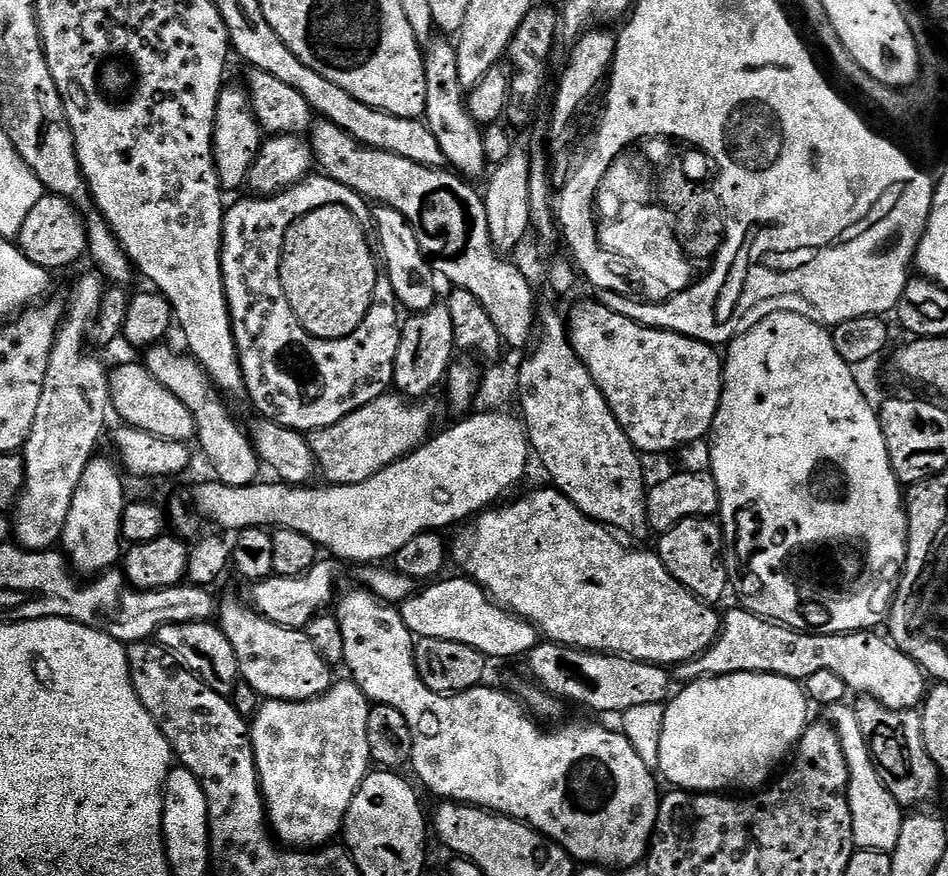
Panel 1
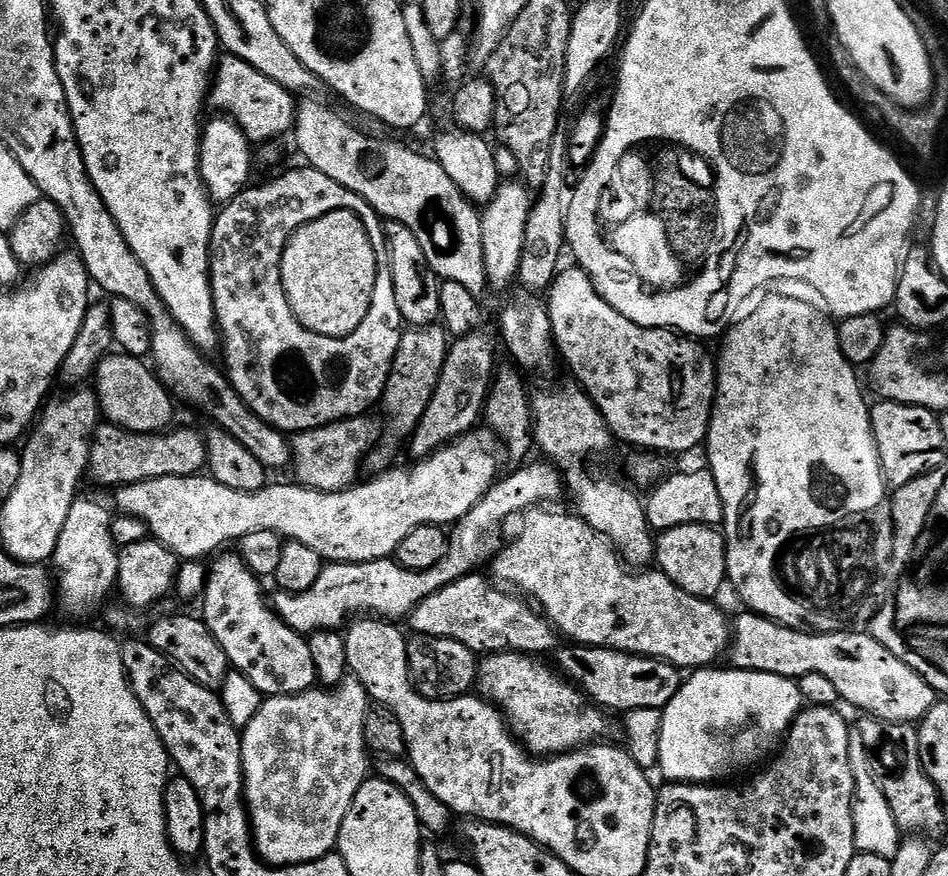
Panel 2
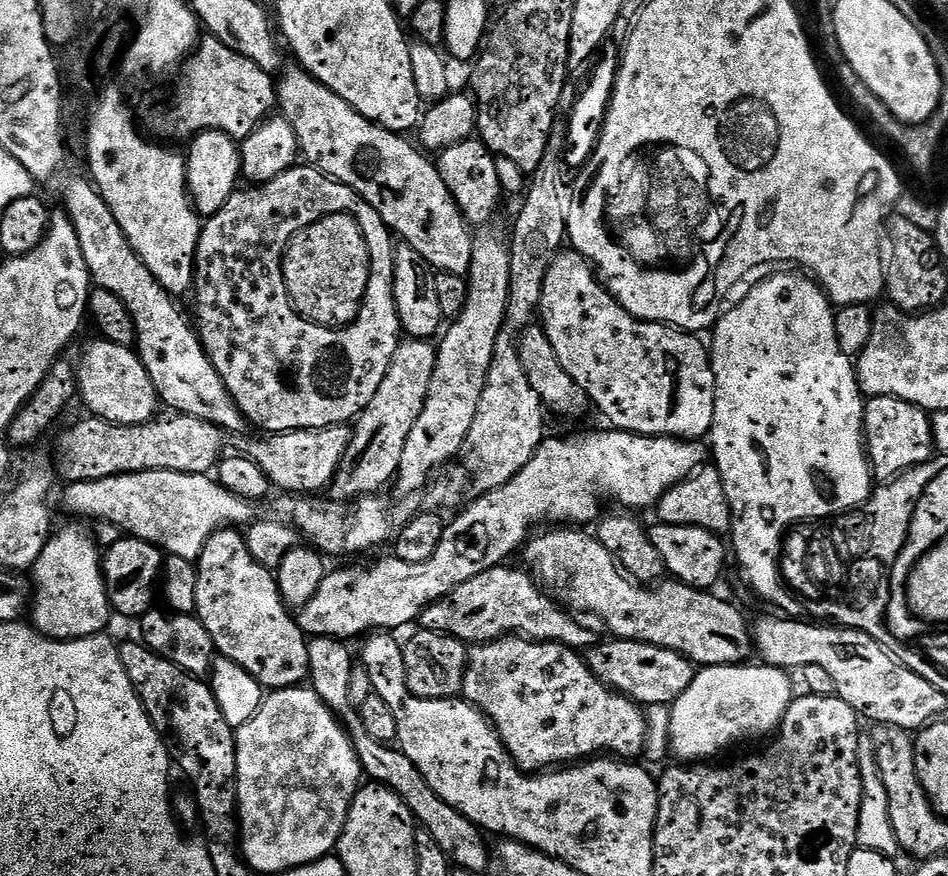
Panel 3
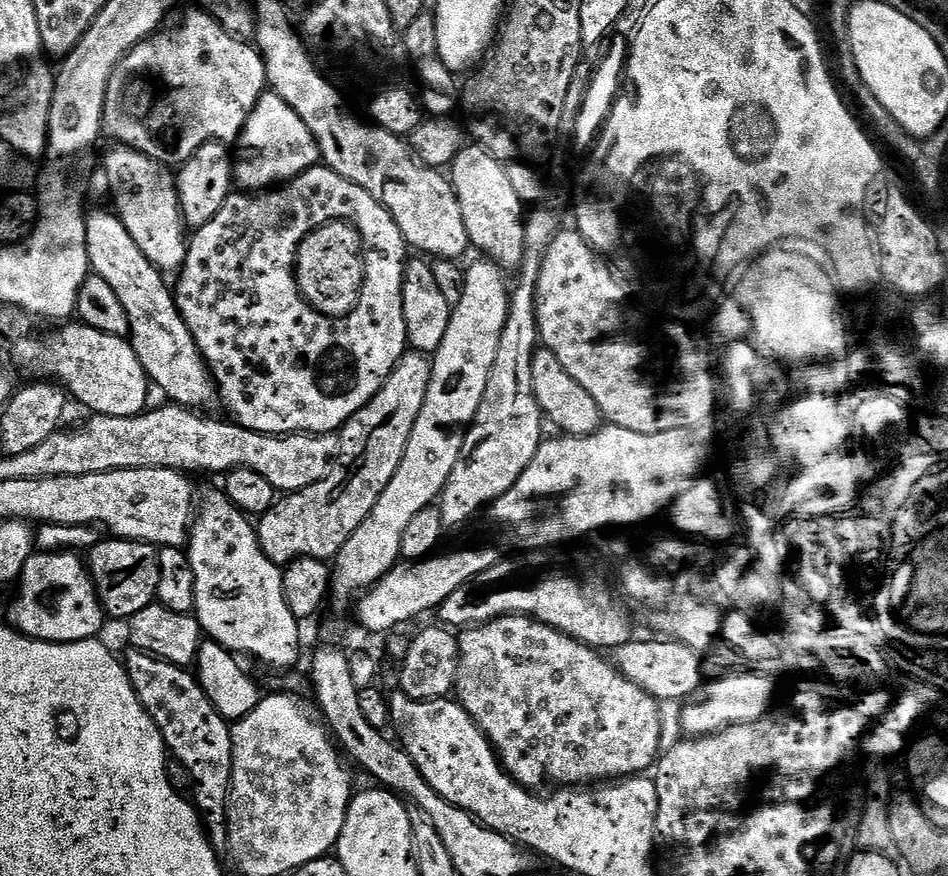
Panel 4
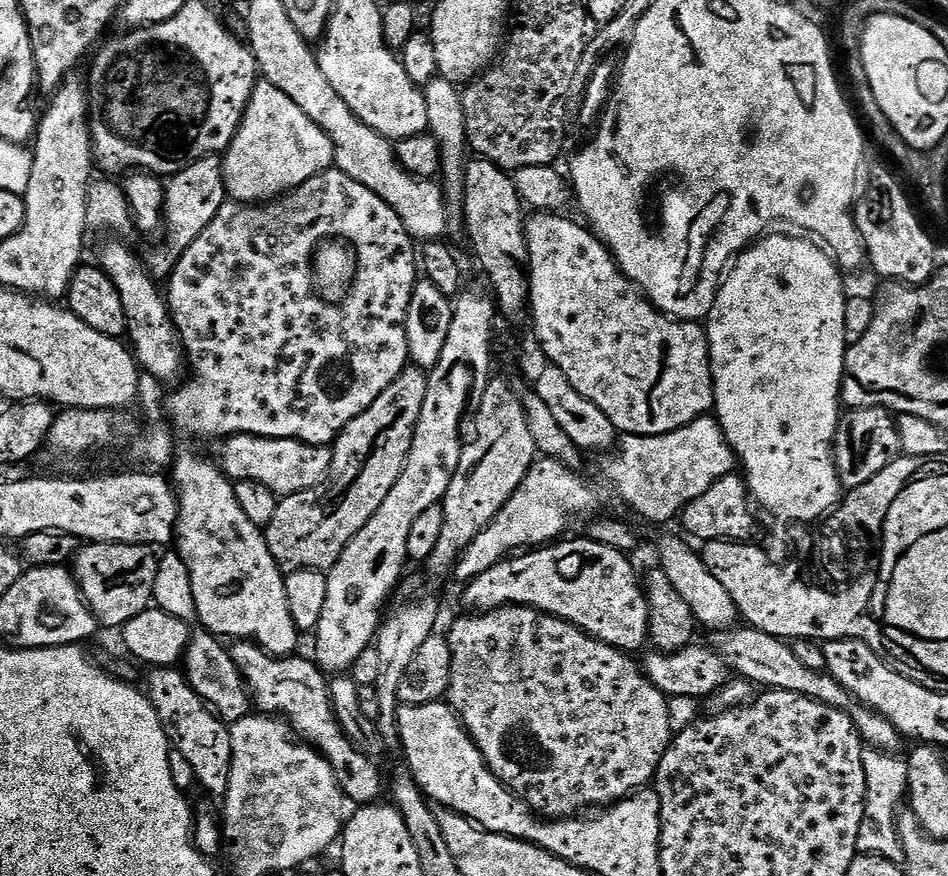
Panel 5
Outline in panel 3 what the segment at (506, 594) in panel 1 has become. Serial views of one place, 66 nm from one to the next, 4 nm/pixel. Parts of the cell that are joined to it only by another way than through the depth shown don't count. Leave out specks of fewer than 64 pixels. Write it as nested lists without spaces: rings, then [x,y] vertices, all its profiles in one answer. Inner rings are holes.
[[[556,526],[536,534],[541,536],[533,535],[522,552],[525,560],[523,563],[530,569],[533,577],[538,578],[545,589],[560,588],[561,594],[568,596],[567,607],[573,613],[581,612],[576,613],[581,617],[593,616],[608,631],[609,637],[618,640],[637,640],[643,644],[668,648],[671,652],[685,656],[696,666],[713,668],[723,664],[742,664],[753,655],[750,624],[744,621],[743,614],[734,605],[727,604],[720,596],[712,596],[716,594],[711,591],[691,588],[679,582],[641,586],[625,575],[610,554],[610,550],[606,550],[606,546],[602,546],[595,535],[588,533],[587,536],[584,532],[587,531],[577,530],[572,526]]]

